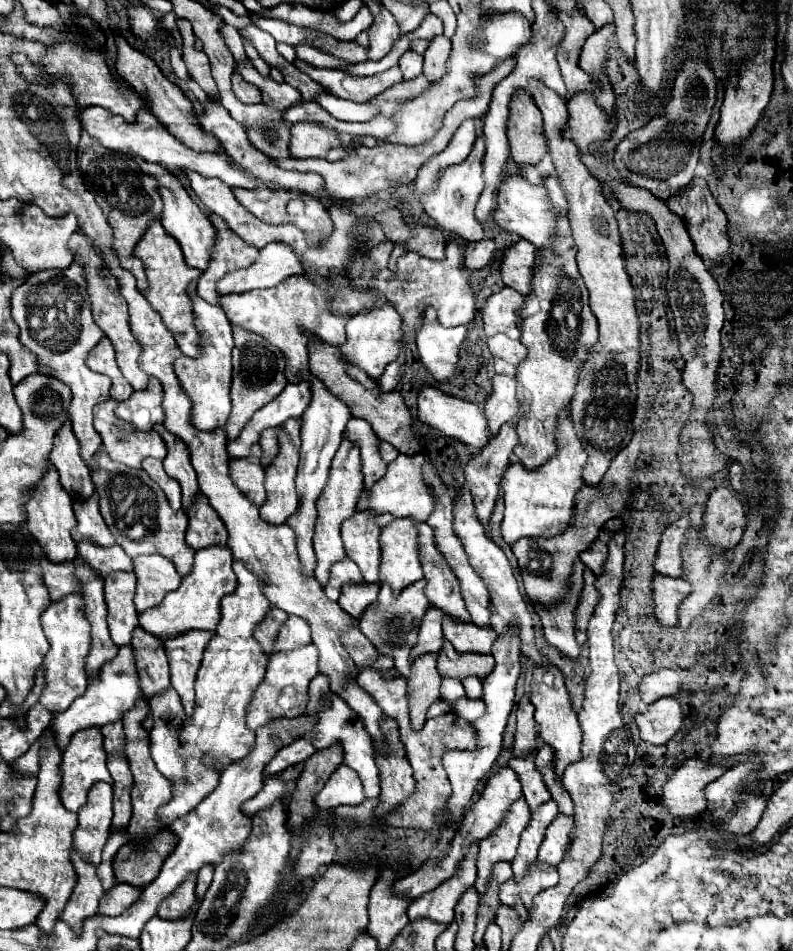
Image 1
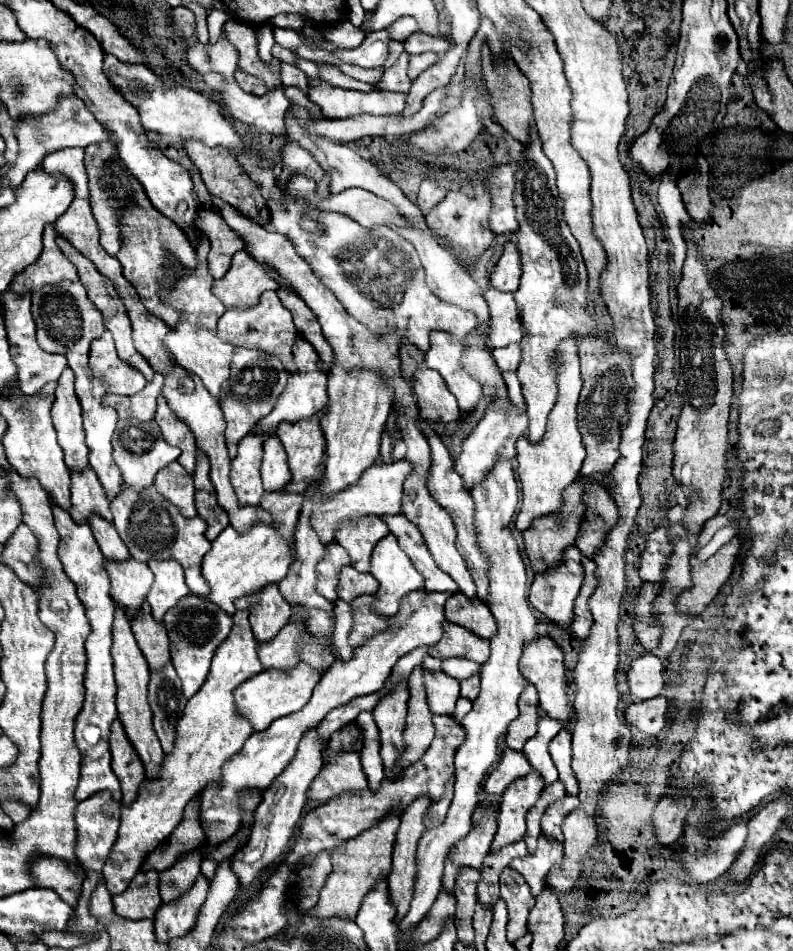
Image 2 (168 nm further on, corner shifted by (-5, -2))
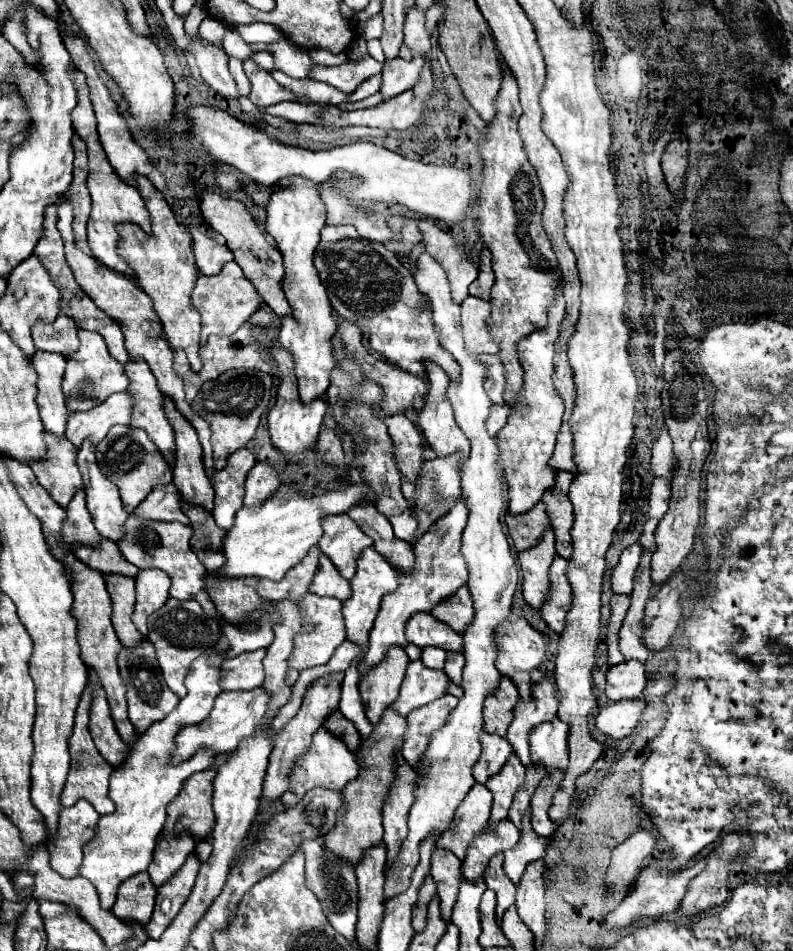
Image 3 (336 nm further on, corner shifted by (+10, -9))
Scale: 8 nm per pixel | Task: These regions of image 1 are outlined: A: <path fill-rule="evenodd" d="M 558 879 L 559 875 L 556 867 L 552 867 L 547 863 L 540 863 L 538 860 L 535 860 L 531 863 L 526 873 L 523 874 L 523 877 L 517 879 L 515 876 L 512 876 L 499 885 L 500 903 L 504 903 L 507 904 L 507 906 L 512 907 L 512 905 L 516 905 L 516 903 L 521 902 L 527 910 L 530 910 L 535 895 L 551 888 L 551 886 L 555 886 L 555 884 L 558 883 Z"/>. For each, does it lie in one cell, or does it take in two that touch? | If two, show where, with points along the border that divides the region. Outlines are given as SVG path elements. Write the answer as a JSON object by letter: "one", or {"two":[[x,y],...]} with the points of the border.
{"A":"one"}

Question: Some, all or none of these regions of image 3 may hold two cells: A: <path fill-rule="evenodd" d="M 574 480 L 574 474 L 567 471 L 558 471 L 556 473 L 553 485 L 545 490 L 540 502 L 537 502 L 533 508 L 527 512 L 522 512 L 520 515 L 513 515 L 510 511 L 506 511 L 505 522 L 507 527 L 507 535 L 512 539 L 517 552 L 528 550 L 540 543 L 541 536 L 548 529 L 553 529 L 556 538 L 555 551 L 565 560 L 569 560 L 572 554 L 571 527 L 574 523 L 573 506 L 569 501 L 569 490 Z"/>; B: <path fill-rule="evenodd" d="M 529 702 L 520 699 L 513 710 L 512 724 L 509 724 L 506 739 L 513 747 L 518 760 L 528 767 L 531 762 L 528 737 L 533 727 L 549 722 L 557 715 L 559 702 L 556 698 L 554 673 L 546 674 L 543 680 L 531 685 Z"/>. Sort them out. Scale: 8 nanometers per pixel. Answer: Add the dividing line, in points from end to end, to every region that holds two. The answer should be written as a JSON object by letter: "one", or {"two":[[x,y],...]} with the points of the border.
{"A":{"two":[[540,502],[547,512],[552,528]]},"B":"one"}

